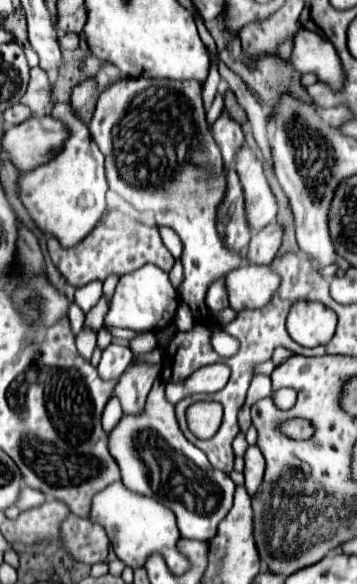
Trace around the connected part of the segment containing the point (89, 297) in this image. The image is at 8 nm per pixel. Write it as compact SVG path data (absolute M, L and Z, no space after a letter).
M90 282L90 284L82 286L82 288L76 288L74 302L86 314L90 308L94 308L98 304L100 296L102 296L102 284L100 282Z

